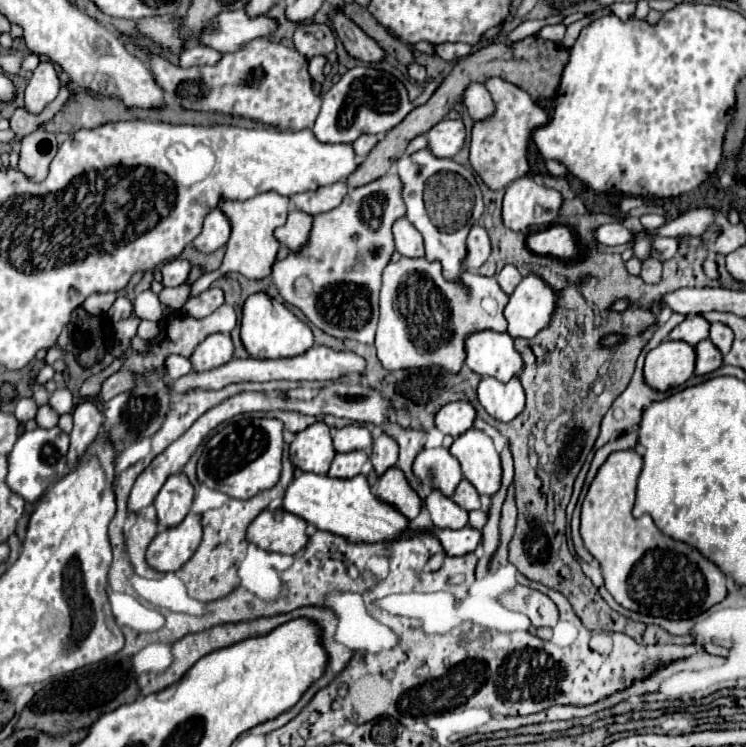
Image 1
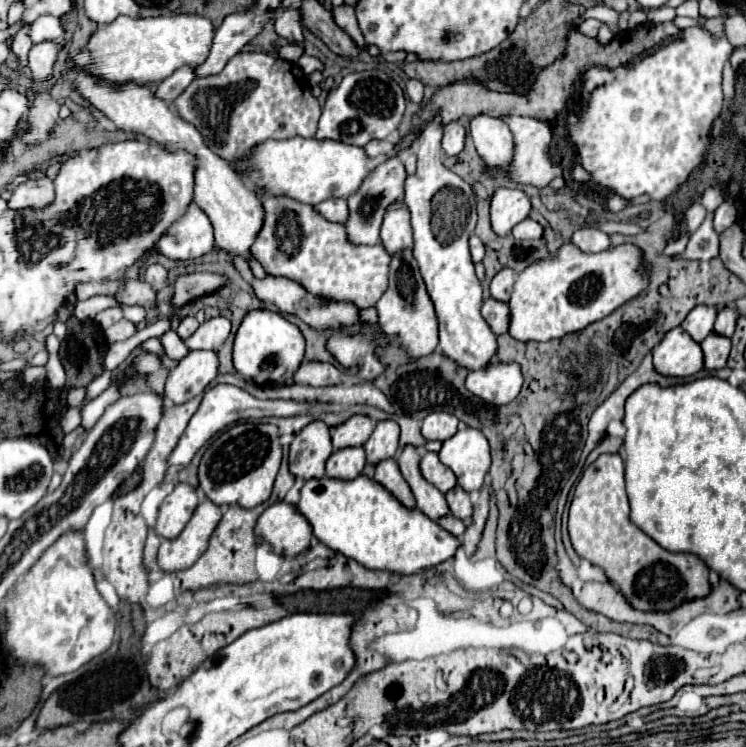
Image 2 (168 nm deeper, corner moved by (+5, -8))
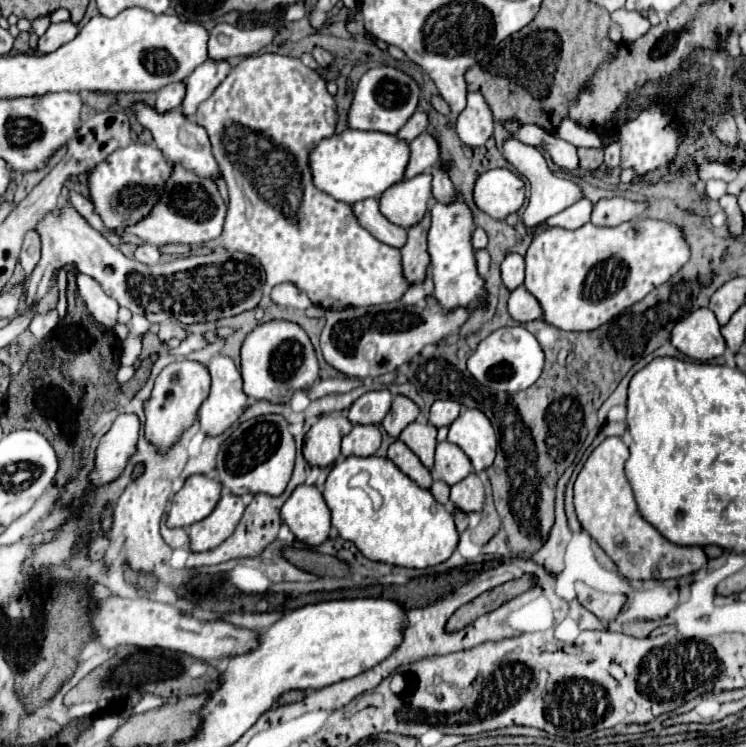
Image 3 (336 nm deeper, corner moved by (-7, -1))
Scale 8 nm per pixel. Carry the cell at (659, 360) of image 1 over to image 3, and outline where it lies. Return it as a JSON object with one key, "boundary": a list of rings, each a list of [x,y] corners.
{"boundary":[[[706,307],[692,311],[686,319],[674,325],[670,343],[694,361],[710,361],[722,357],[726,341],[714,313]]]}

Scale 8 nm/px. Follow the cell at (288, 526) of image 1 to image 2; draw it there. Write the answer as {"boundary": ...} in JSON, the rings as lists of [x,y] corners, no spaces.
{"boundary":[[[278,502],[258,518],[256,536],[280,556],[298,556],[310,546],[312,528],[294,506]]]}

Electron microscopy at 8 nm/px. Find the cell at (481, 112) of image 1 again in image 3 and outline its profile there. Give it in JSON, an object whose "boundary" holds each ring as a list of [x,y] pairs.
{"boundary":[[[512,137],[512,139],[508,139],[508,141],[504,143],[504,151],[502,151],[502,153],[504,153],[504,157],[508,159],[508,163],[510,163],[520,175],[524,175],[524,177],[530,181],[528,207],[526,207],[526,211],[524,211],[522,217],[520,217],[520,221],[522,221],[526,227],[534,227],[534,225],[538,225],[538,223],[544,223],[548,217],[564,211],[566,207],[574,205],[576,201],[580,201],[580,199],[584,197],[582,187],[580,187],[578,183],[574,183],[574,181],[570,181],[570,179],[560,179],[560,177],[556,177],[556,175],[548,169],[546,159],[542,157],[542,153],[540,153],[536,147],[524,145],[524,143],[520,143],[518,139]]]}

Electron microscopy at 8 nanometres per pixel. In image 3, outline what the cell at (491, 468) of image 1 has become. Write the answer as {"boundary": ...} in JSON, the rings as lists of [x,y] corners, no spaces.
{"boundary":[[[464,409],[450,425],[448,441],[458,445],[470,457],[472,467],[478,473],[494,463],[498,439],[490,419],[482,411]]]}

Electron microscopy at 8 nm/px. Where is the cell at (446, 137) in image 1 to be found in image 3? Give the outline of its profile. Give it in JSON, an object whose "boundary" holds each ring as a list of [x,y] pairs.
{"boundary":[[[478,91],[468,93],[468,105],[458,115],[456,131],[458,137],[470,147],[480,147],[490,139],[494,131],[494,119],[484,95]]]}

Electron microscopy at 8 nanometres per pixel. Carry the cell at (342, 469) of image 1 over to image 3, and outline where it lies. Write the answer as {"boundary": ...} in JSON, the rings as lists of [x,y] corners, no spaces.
{"boundary":[[[354,425],[352,431],[342,439],[342,455],[370,457],[380,447],[382,433],[376,425]]]}

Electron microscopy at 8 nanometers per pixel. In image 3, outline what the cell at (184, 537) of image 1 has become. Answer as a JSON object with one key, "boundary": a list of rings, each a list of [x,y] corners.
{"boundary":[[[224,493],[216,509],[206,519],[190,527],[192,551],[210,551],[218,547],[222,541],[226,541],[234,533],[244,509],[246,501],[242,497]]]}

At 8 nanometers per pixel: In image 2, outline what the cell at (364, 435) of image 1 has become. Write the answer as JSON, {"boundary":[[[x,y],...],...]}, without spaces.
{"boundary":[[[352,416],[342,426],[334,428],[332,432],[332,444],[334,450],[352,448],[352,446],[364,446],[364,442],[370,438],[374,430],[374,422],[366,416]]]}

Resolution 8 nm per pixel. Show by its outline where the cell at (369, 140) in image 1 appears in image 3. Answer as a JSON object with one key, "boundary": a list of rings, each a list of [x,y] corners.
{"boundary":[[[416,111],[416,113],[408,119],[408,123],[398,131],[398,137],[410,143],[410,141],[414,141],[422,131],[426,131],[426,127],[428,127],[428,115],[426,115],[424,111]]]}

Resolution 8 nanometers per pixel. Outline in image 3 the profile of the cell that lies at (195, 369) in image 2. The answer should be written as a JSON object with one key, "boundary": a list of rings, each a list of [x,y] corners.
{"boundary":[[[176,361],[170,363],[160,371],[160,375],[154,381],[150,397],[144,401],[144,437],[148,443],[158,447],[160,451],[168,451],[174,447],[182,433],[192,427],[192,423],[198,419],[198,409],[208,397],[210,391],[210,375],[206,365],[196,361]]]}

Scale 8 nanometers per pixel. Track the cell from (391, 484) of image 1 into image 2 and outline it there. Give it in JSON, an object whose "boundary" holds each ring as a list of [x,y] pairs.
{"boundary":[[[382,460],[376,464],[376,474],[374,480],[378,484],[382,484],[402,506],[406,508],[416,508],[416,500],[414,494],[408,486],[408,482],[404,482],[404,476],[400,474],[400,468],[396,464],[396,460]]]}

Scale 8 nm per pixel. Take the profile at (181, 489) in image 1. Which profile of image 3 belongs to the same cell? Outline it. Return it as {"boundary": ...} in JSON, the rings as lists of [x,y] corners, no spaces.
{"boundary":[[[190,475],[184,487],[172,497],[172,507],[166,517],[168,527],[190,527],[208,517],[220,501],[222,483],[206,475]]]}

